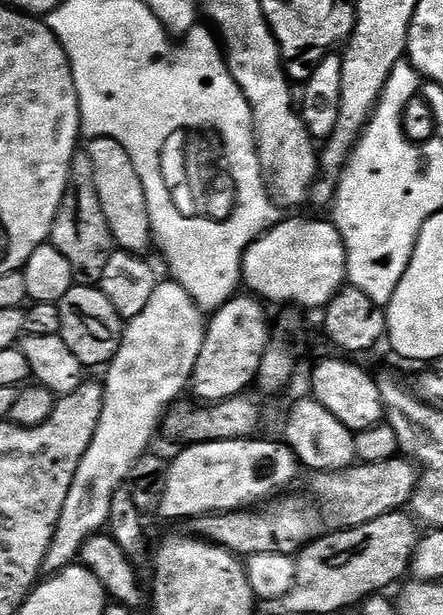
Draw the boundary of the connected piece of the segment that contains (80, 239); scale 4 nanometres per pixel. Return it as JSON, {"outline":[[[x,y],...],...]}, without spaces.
{"outline":[[[77,150],[72,158],[68,184],[60,202],[58,213],[52,222],[50,236],[52,246],[70,261],[73,272],[84,281],[98,281],[106,261],[110,261],[114,250],[112,234],[106,225],[106,213],[102,213],[102,201],[98,201],[98,189],[94,185],[94,161],[90,161],[87,150]]]}

